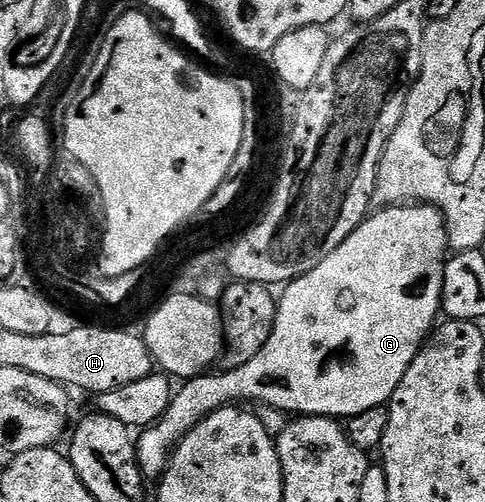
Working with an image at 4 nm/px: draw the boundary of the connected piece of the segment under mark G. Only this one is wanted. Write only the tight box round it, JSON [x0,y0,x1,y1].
[135,204,450,480]

